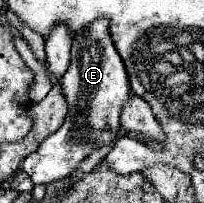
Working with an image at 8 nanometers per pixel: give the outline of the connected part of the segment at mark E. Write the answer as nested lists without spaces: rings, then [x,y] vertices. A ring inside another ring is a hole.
[[[97,18],[97,22],[91,22],[85,30],[79,30],[73,36],[71,62],[61,78],[61,88],[69,104],[63,126],[47,136],[41,146],[23,160],[23,170],[35,184],[49,184],[69,176],[83,158],[101,144],[109,144],[121,130],[119,112],[127,102],[131,88],[125,66],[109,38],[109,18]]]

